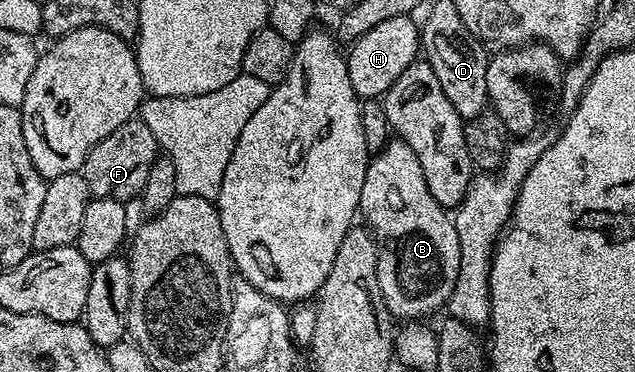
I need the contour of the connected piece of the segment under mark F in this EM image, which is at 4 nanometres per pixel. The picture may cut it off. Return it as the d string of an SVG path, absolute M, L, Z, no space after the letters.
M133 117L122 125L118 125L118 129L110 133L110 137L102 137L102 141L98 141L94 149L90 149L82 168L82 174L93 197L125 201L139 196L141 189L146 185L146 177L150 177L150 169L156 158L158 158L158 144L154 133L150 133L150 125L146 125L138 117Z

